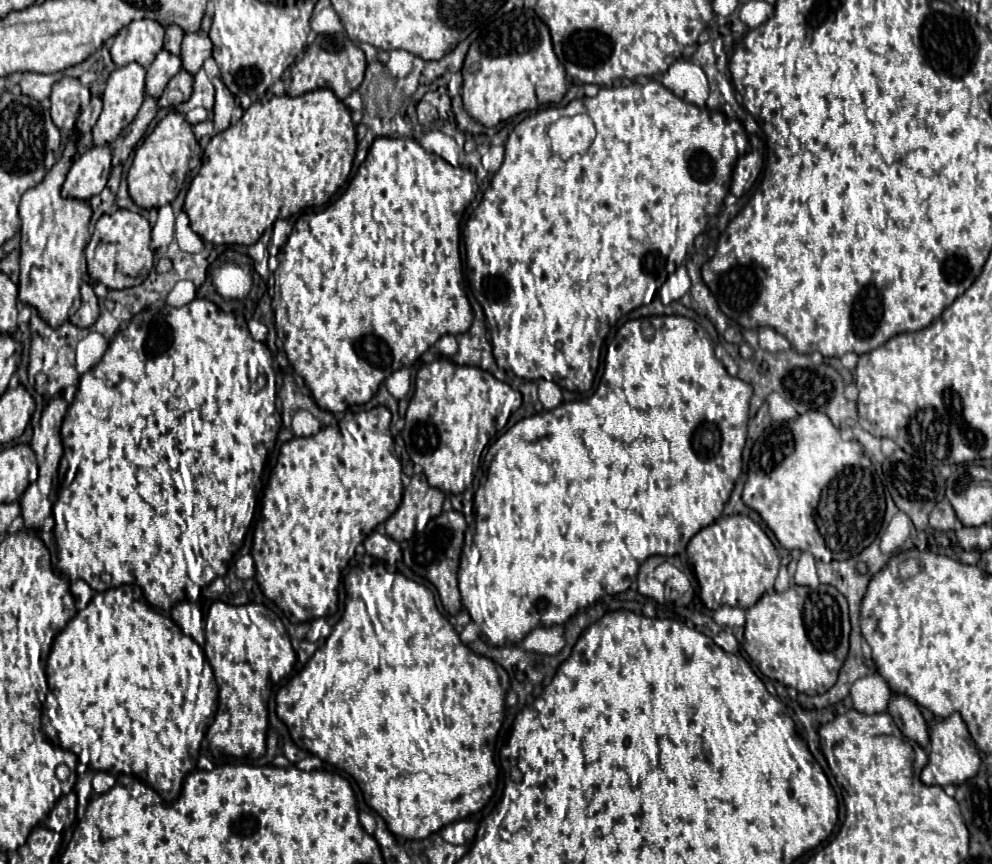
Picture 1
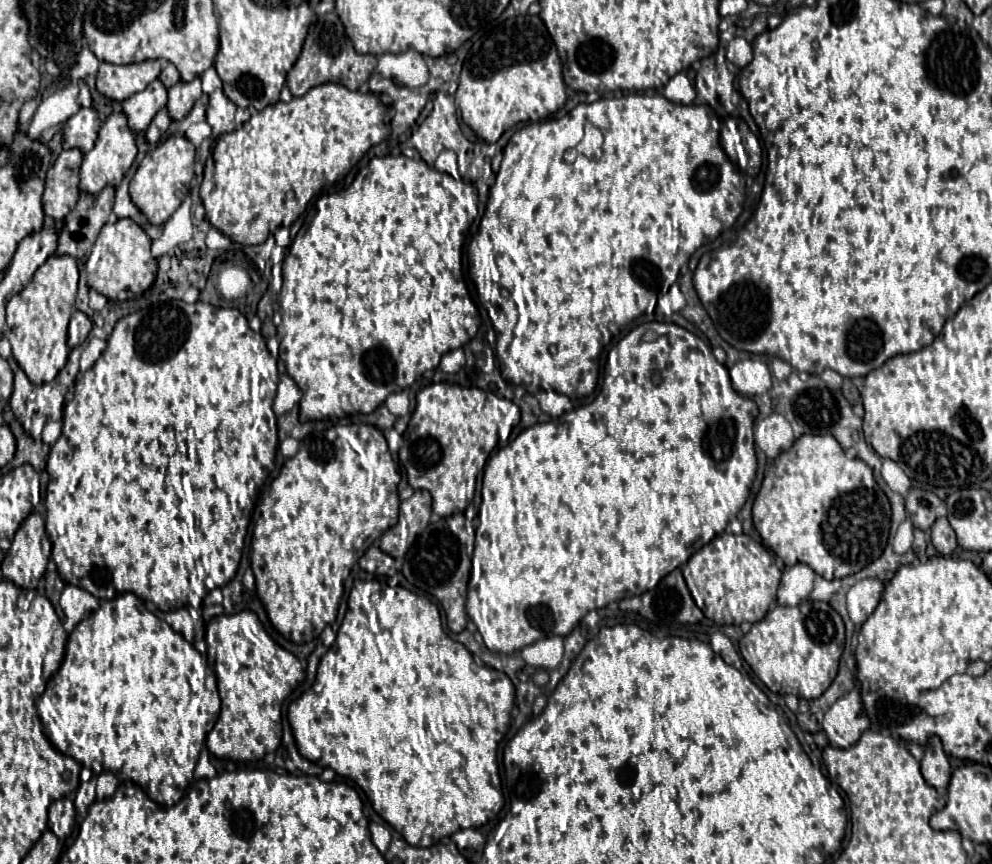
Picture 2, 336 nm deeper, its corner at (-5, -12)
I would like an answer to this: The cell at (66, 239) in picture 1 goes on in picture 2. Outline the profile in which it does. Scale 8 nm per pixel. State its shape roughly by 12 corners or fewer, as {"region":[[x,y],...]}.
{"region":[[51,256],[7,304],[3,336],[33,384],[69,356],[77,260]]}

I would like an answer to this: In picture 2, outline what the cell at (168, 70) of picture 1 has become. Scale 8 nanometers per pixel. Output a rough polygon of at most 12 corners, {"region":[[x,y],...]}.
{"region":[[153,80],[123,102],[133,132],[147,130],[167,104],[167,90]]}

